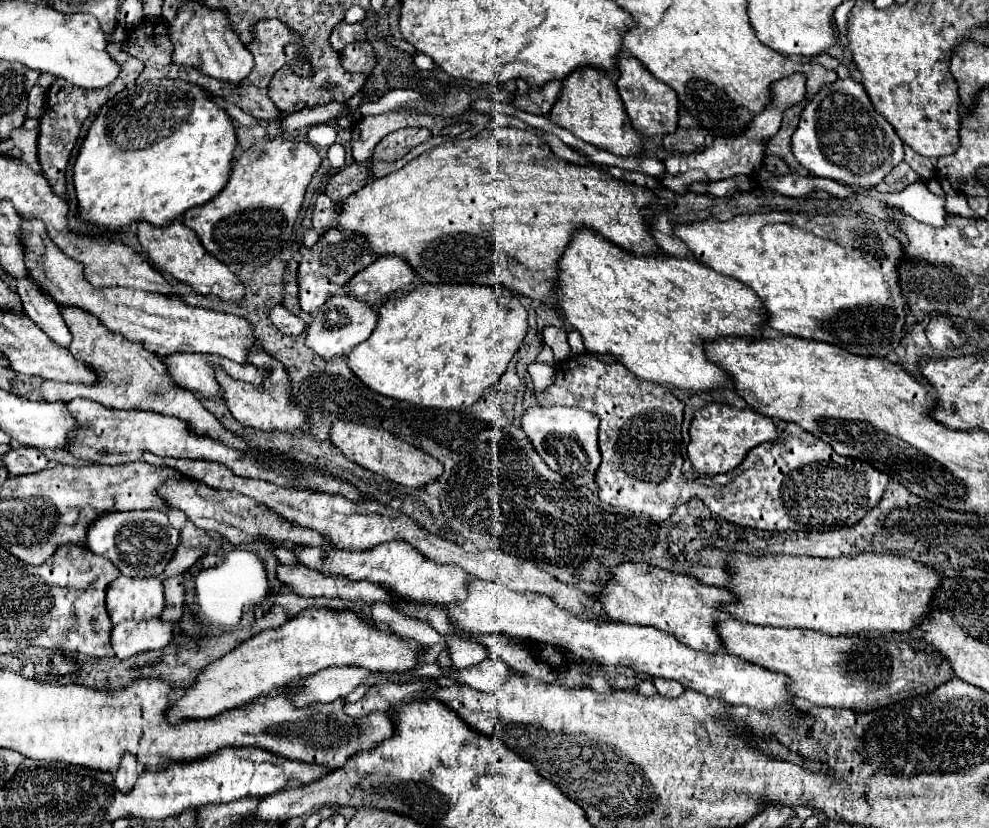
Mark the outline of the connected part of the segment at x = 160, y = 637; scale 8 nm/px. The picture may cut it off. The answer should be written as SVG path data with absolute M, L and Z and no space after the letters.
M161 617L149 621L123 621L111 631L111 645L119 659L131 655L163 649L173 639L173 623L163 621Z

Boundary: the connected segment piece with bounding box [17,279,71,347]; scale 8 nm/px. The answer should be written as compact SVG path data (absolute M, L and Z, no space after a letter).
M21 279L17 283L17 293L23 301L23 309L27 313L27 317L31 317L31 321L43 331L47 333L47 337L51 337L55 343L59 343L61 347L69 347L71 345L71 333L59 313L57 303L43 295L31 281Z

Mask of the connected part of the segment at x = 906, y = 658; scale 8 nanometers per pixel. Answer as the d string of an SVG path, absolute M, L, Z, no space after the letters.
M723 615L717 623L717 631L723 639L725 651L731 655L737 655L745 661L751 661L759 667L765 667L769 671L785 673L791 677L789 691L809 701L811 705L823 705L823 707L843 707L843 709L855 709L859 713L871 711L883 706L900 703L907 699L910 693L927 693L933 691L933 687L939 687L947 683L951 675L951 663L939 655L929 643L923 643L919 635L913 633L871 633L867 637L851 635L851 637L831 637L823 635L811 629L777 629L777 627L761 627L751 623L741 623L739 619L731 615Z

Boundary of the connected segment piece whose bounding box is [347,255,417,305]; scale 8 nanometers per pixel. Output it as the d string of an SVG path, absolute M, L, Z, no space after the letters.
M383 255L349 281L347 295L375 305L377 299L407 287L411 281L415 281L415 277L415 271L411 271L411 267L407 267L399 255Z

